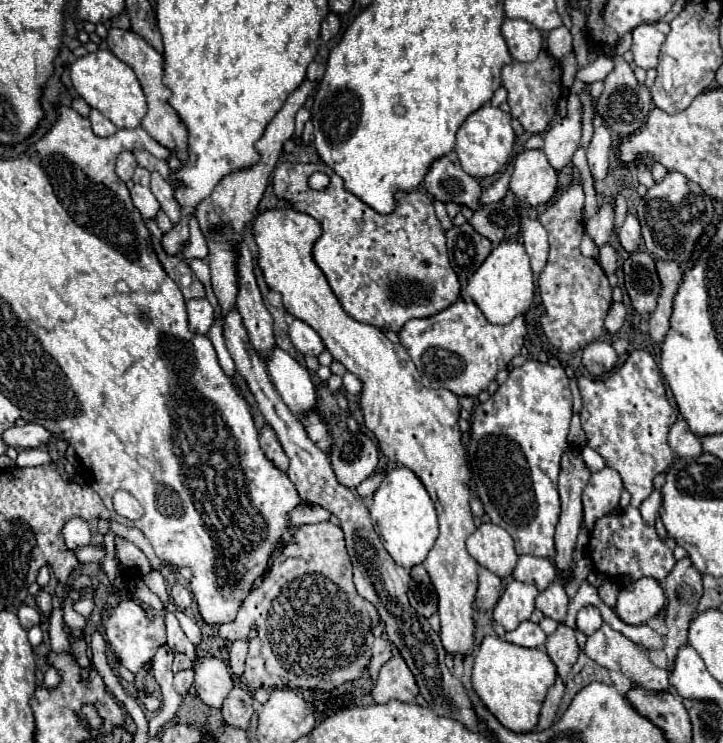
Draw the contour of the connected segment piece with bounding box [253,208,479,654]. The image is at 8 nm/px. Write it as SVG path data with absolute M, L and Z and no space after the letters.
M291 208L269 210L253 220L259 266L267 286L281 292L285 310L309 324L321 336L325 350L333 360L341 362L361 380L363 388L359 394L359 408L365 426L377 438L379 450L395 464L413 470L435 504L439 516L439 538L423 566L439 594L439 636L445 650L449 654L469 654L473 648L473 600L477 592L479 564L465 550L465 540L475 532L475 524L469 510L469 470L465 466L465 450L461 446L457 424L459 400L445 388L425 388L415 364L401 344L389 342L379 328L361 324L343 310L329 288L325 274L311 256L313 242L319 234L321 226L315 218Z

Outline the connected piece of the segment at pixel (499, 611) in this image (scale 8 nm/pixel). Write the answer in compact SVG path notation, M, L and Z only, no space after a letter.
M511 580L493 610L493 620L505 630L515 630L523 620L529 620L537 594L539 590L533 584Z

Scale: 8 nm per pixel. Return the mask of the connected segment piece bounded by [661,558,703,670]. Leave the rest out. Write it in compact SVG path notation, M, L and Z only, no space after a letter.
M689 558L677 560L671 574L663 580L663 590L667 596L665 608L665 624L669 628L665 640L665 652L669 658L667 668L673 668L673 660L677 648L687 644L687 630L697 610L697 604L703 596L703 580L701 572L691 564Z

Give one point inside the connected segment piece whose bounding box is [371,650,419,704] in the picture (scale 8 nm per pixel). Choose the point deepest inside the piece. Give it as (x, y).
(394, 683)

